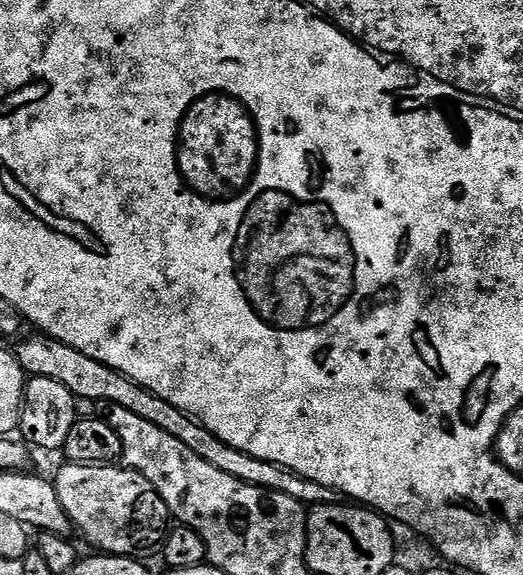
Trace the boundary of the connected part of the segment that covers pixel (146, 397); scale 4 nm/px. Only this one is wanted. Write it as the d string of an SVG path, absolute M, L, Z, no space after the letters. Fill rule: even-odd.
M34 333L31 339L24 340L19 347L16 347L16 354L18 364L27 376L52 377L64 384L78 401L91 399L94 403L110 403L109 405L114 407L128 409L144 417L144 421L152 421L152 425L160 425L160 429L172 433L176 441L184 441L184 445L188 445L192 453L204 457L208 465L216 465L216 469L221 469L223 473L228 473L248 485L279 491L304 505L339 502L340 496L337 491L328 489L324 485L316 485L316 481L308 481L308 477L300 477L300 473L292 473L292 469L284 465L276 465L272 461L260 461L260 457L252 457L240 449L232 449L232 445L220 441L216 433L212 433L187 411L181 411L176 405L164 401L146 387L133 383L127 375L121 375L108 365L88 357L88 353L80 353L80 349L72 349L72 345L64 345L58 339L51 339L42 333Z

